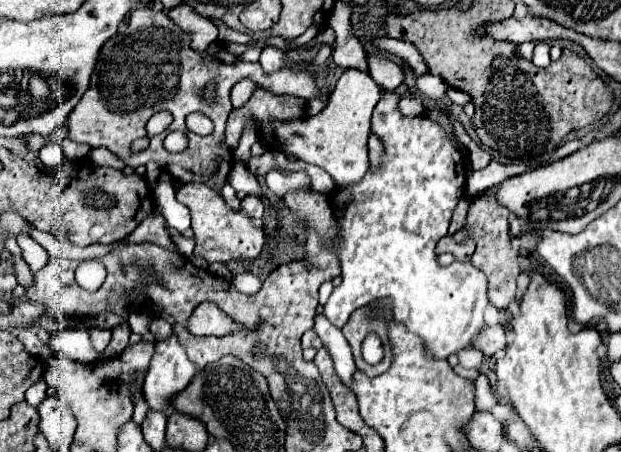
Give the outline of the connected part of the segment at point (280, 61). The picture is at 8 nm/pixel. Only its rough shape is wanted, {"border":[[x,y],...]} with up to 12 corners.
{"border":[[278,47],[262,49],[260,65],[266,73],[288,67],[290,59]]}

